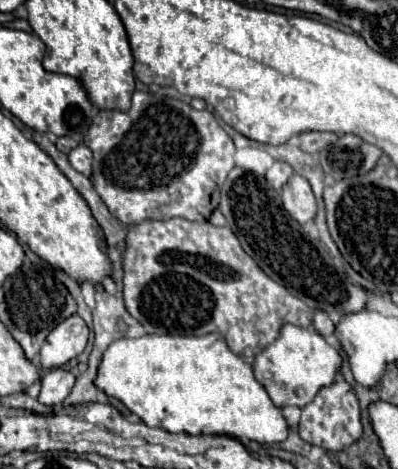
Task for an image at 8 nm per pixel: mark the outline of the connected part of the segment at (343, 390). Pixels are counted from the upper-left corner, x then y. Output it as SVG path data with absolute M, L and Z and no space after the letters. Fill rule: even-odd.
M335 381L329 387L319 389L315 399L301 409L299 421L299 437L311 445L323 447L325 451L341 451L355 443L363 433L361 427L361 409L359 401L353 395L347 381Z

